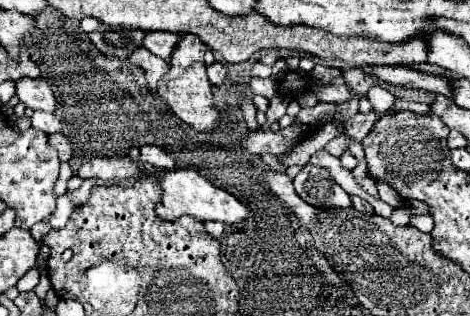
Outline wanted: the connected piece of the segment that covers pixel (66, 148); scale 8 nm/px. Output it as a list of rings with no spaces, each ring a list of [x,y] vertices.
[[[63,133],[49,135],[49,145],[59,153],[59,161],[69,161],[73,157],[71,143],[69,143],[69,139]]]

